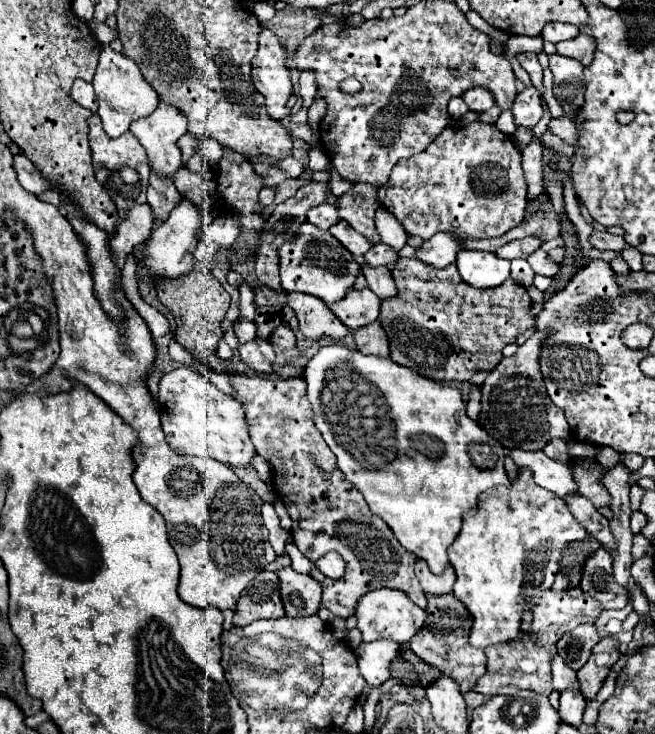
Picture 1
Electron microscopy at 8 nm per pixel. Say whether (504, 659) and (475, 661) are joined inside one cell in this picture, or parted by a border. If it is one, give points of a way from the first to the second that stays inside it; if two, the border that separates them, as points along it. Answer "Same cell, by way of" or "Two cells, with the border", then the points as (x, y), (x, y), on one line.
Two cells, with the border (473, 689), (477, 680), (482, 678), (486, 672), (486, 654), (484, 649)

